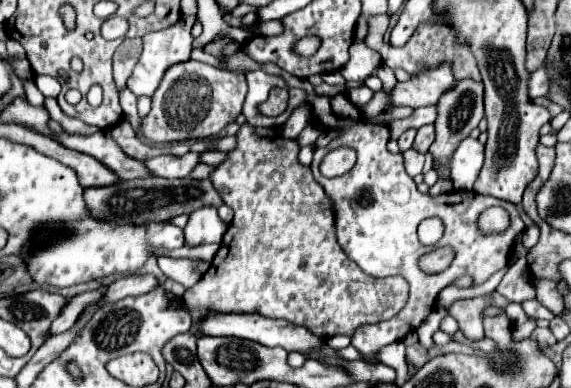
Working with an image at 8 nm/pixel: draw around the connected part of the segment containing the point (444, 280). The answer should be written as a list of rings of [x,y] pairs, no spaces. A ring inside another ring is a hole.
[[[262,70],[248,72],[246,80],[248,80],[248,96],[244,102],[244,116],[246,116],[248,124],[262,126],[262,128],[276,128],[288,120],[288,114],[292,114],[292,110],[296,110],[296,106],[308,106],[308,110],[312,110],[312,116],[316,118],[314,120],[316,124],[322,124],[324,128],[340,132],[340,136],[336,136],[328,144],[328,148],[316,146],[314,160],[312,160],[312,174],[314,174],[316,182],[320,182],[320,186],[324,188],[324,192],[328,194],[328,198],[332,202],[338,244],[348,254],[348,258],[354,260],[366,274],[370,274],[374,278],[402,276],[410,284],[410,298],[408,298],[404,310],[400,310],[400,314],[396,314],[396,318],[392,318],[388,322],[360,326],[360,330],[356,330],[356,334],[352,336],[352,346],[362,354],[364,362],[378,364],[380,362],[378,352],[382,350],[382,346],[388,346],[396,340],[404,340],[410,332],[414,332],[418,328],[418,324],[434,310],[438,292],[444,286],[448,286],[454,278],[470,274],[476,284],[482,284],[494,272],[506,268],[510,250],[514,248],[514,236],[520,230],[524,230],[524,222],[520,220],[515,204],[496,200],[492,196],[480,196],[476,192],[450,192],[440,198],[420,194],[414,180],[404,170],[402,154],[390,154],[386,150],[386,142],[390,138],[388,126],[364,122],[360,110],[350,102],[350,98],[346,94],[336,94],[336,96],[314,94],[314,96],[310,96],[304,90],[290,88],[288,90],[290,92],[288,110],[276,118],[268,118],[268,116],[260,114],[258,106],[262,102],[266,102],[272,88],[282,88],[284,80],[278,76],[268,76]],[[338,146],[354,148],[358,154],[358,160],[348,174],[338,176],[338,178],[324,178],[322,174],[318,174],[318,162],[322,160],[322,156],[328,150],[334,150]],[[456,196],[462,196],[462,202],[456,202]],[[492,206],[501,206],[508,212],[510,226],[506,228],[506,232],[484,234],[478,228],[480,214]],[[432,216],[440,218],[444,224],[442,240],[434,248],[452,246],[456,250],[454,264],[440,274],[424,274],[418,268],[418,258],[422,254],[430,252],[432,248],[420,244],[416,228],[424,218],[432,218]]]

